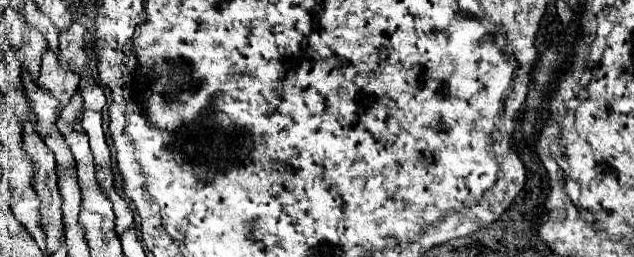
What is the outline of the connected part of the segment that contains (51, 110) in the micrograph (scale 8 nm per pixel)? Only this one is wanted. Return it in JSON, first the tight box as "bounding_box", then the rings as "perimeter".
{"bounding_box":[22,68,74,170],"perimeter":[[[24,68],[22,72],[22,86],[26,96],[30,98],[30,102],[34,104],[34,112],[38,112],[38,134],[42,136],[42,140],[46,140],[46,146],[54,152],[56,160],[58,160],[58,170],[74,166],[74,156],[70,152],[70,146],[66,144],[64,136],[60,134],[56,122],[58,122],[58,100],[54,96],[50,96],[48,90],[40,88],[32,78],[28,68]]]}

